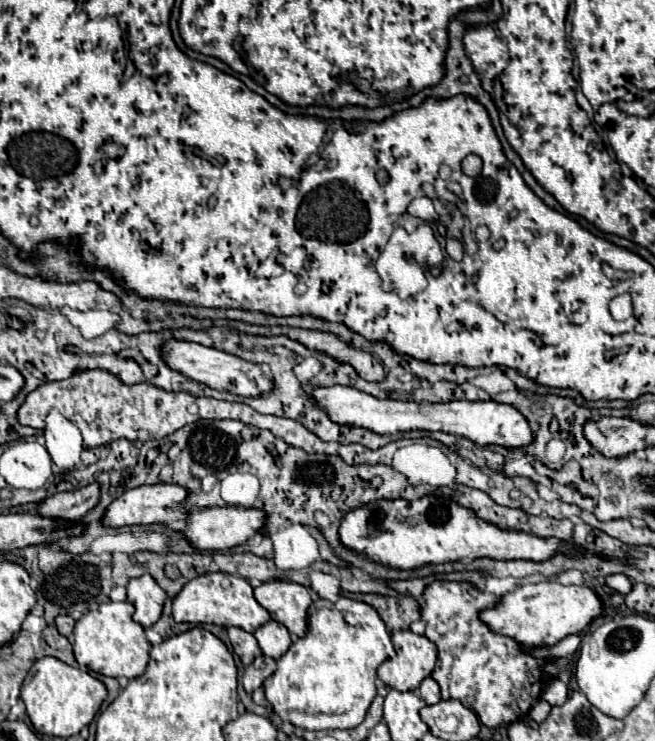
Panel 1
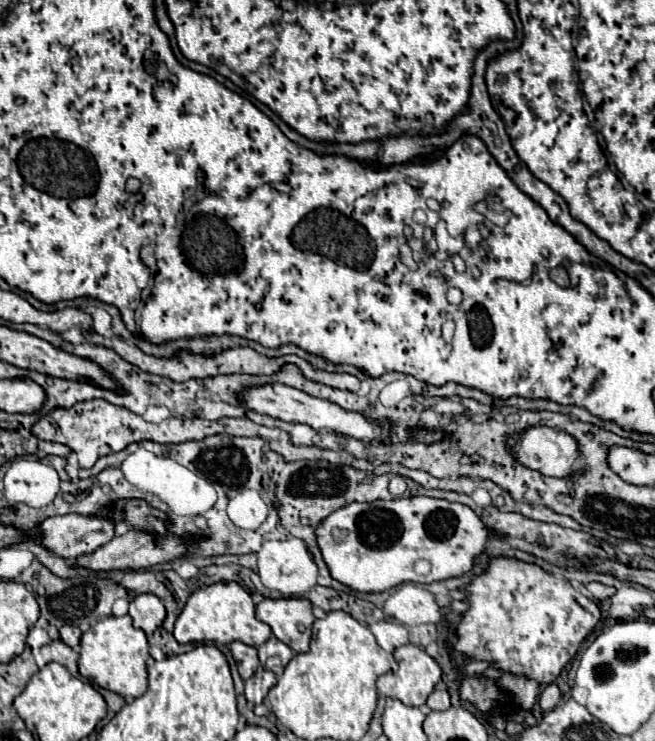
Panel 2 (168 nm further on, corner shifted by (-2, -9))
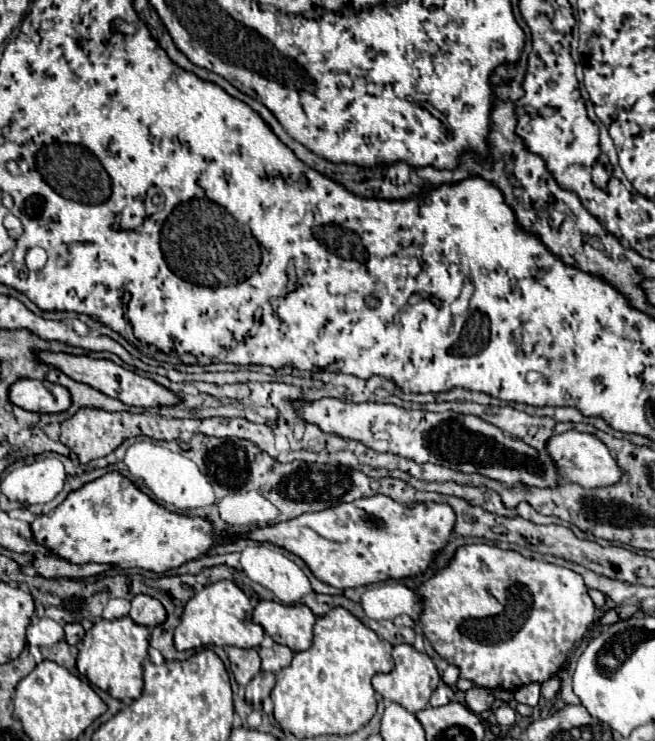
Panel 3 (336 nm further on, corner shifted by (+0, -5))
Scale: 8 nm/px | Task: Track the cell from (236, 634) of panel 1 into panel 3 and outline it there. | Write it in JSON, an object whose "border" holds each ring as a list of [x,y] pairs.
{"border":[[[227,647],[227,657],[231,661],[231,671],[239,687],[245,687],[259,671],[261,671],[261,659],[257,655],[257,649],[239,649],[239,647]]]}

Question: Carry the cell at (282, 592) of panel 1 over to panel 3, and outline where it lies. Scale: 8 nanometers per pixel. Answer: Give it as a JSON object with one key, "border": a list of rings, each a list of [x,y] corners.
{"border":[[[259,601],[253,611],[253,621],[265,629],[265,633],[293,653],[307,651],[313,641],[313,611],[303,605],[285,605],[277,601]]]}

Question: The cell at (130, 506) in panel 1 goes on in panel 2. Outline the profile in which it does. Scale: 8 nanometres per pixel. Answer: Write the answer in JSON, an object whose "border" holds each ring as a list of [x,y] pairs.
{"border":[[[77,513],[45,519],[41,525],[41,531],[43,531],[41,543],[65,559],[77,559],[81,555],[93,553],[95,549],[99,549],[99,545],[107,545],[107,541],[115,537],[115,525],[111,525],[111,521],[97,515],[89,517],[89,515],[77,515]]]}

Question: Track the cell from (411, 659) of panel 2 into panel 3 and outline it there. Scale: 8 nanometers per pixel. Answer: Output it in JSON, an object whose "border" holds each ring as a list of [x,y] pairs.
{"border":[[[397,645],[397,647],[393,647],[393,661],[395,661],[395,669],[391,673],[379,673],[373,677],[375,691],[379,695],[383,695],[383,699],[395,701],[411,713],[425,709],[431,693],[437,689],[437,683],[441,681],[431,657],[427,653],[419,653],[411,645]]]}

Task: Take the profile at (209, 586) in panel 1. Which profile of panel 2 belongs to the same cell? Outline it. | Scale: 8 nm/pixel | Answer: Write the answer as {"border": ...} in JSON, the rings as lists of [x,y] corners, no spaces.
{"border":[[[213,583],[197,589],[185,603],[181,615],[175,621],[175,639],[179,643],[231,643],[243,641],[251,647],[265,643],[271,637],[271,627],[255,617],[255,605],[251,593],[247,593],[239,583]]]}

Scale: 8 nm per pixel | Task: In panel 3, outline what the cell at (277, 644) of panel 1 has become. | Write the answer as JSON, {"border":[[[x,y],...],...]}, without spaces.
{"border":[[[273,645],[273,647],[261,647],[259,649],[261,657],[261,669],[269,673],[279,673],[283,667],[287,667],[293,659],[293,651],[285,645]]]}

